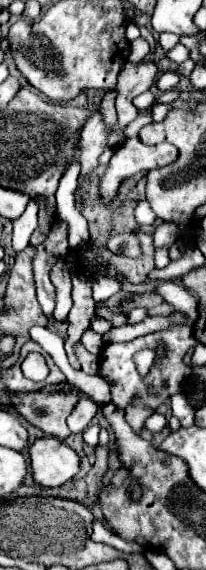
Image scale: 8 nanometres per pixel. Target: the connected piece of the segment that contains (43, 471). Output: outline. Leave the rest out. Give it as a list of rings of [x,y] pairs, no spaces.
[[[44,437],[30,445],[30,469],[34,481],[44,487],[60,487],[80,471],[78,453],[56,437]]]

